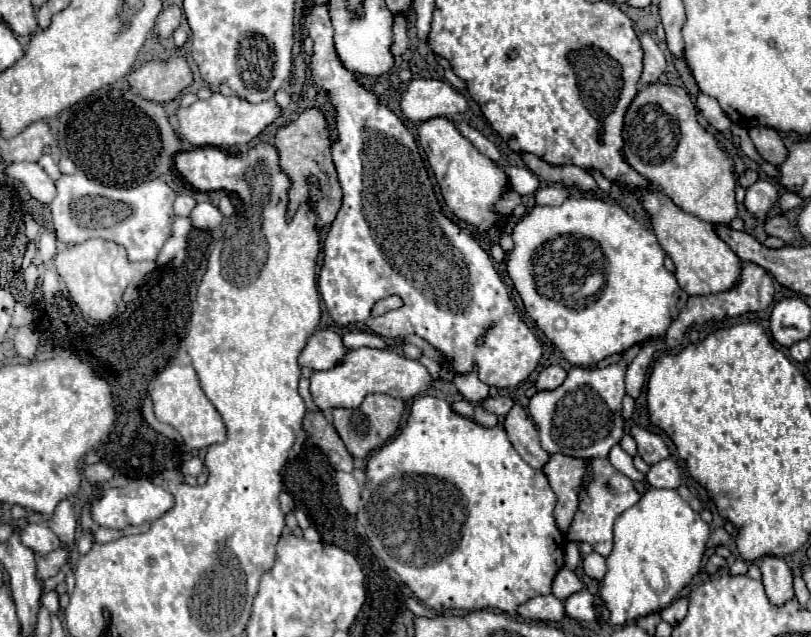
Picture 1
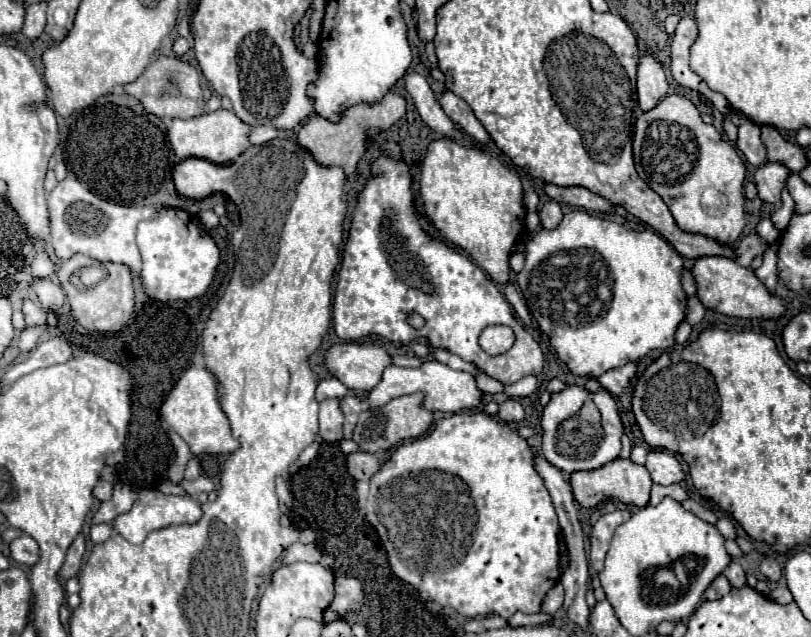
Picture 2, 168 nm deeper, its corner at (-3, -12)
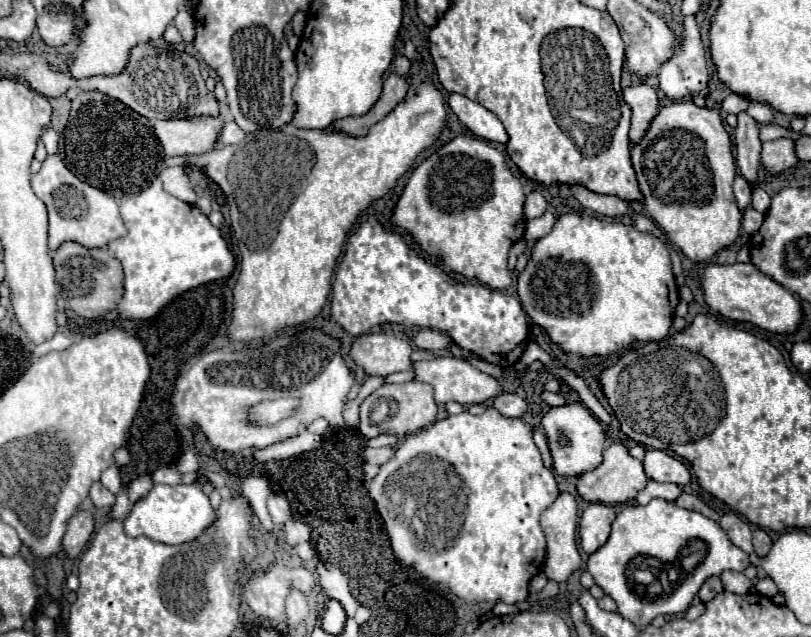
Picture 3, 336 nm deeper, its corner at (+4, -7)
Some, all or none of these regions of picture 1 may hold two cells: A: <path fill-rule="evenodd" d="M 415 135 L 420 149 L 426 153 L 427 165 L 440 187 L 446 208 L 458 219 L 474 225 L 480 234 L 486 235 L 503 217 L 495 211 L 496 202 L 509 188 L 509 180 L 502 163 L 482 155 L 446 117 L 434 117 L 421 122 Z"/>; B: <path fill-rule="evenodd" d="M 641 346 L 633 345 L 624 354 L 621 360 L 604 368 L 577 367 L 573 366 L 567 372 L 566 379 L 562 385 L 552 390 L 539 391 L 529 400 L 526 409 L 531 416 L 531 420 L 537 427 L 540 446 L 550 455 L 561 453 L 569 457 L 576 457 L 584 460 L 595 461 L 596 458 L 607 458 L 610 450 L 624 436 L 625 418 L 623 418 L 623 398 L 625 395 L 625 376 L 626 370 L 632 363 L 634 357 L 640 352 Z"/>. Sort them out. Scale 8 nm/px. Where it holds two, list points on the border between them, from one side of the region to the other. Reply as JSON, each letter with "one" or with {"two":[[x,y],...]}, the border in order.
{"A":"one","B":"one"}

